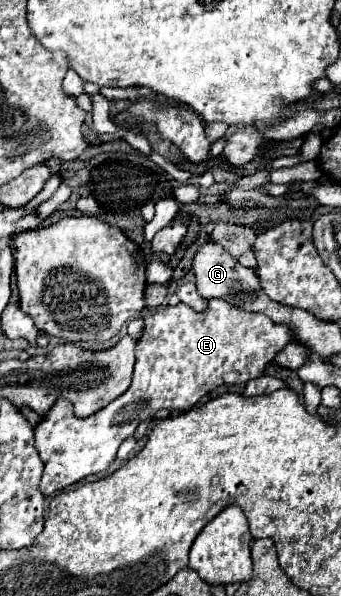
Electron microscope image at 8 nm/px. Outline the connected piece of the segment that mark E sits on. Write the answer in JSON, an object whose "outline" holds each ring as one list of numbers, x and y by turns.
{"outline":[[212,298,204,312,196,312,186,304,164,306,144,316,144,332,142,338,136,342,136,368,132,376,130,388,110,402,106,408,98,410,90,418,76,418,72,412,72,404,66,398,60,398,48,416,34,428,36,450,44,462,44,474,40,480,40,490,44,496,64,490,78,480,100,474,108,470,108,466,116,458,116,450,120,444,132,436,140,422,150,418,158,410,172,410,184,412,190,410,202,396,212,392,220,384,246,384,252,378,260,378,264,368,276,358,276,354,292,340,292,332,284,324,274,324,264,314,242,314,242,310,230,306,224,300]]}

